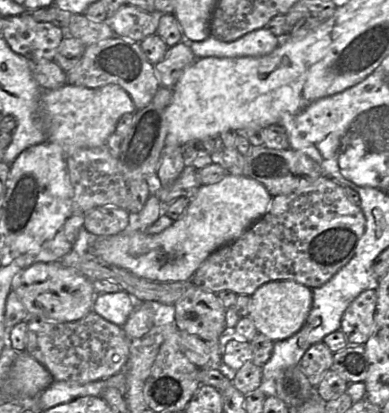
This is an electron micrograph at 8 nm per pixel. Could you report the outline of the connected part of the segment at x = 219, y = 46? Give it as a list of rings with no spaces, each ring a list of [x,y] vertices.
[[[266,28],[254,30],[232,42],[219,41],[211,35],[203,41],[184,38],[182,41],[197,58],[260,57],[270,54],[281,43],[281,39]]]

